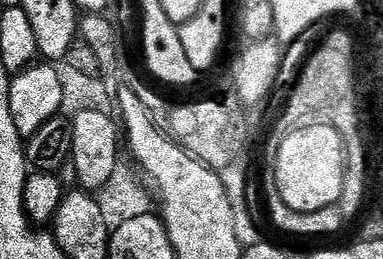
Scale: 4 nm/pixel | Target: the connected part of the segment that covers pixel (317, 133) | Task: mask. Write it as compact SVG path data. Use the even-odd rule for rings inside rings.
M304 123L283 137L280 150L277 151L274 170L277 191L280 192L281 199L289 207L293 207L293 211L298 213L321 211L325 207L337 203L337 199L341 199L343 177L347 174L347 154L343 151L343 136L339 134L336 126L326 123Z

